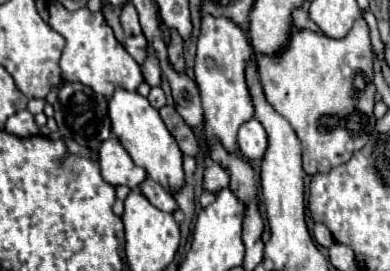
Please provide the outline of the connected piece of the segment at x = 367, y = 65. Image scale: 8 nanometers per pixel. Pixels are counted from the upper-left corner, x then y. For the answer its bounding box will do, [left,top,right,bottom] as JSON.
[256,18,374,174]

